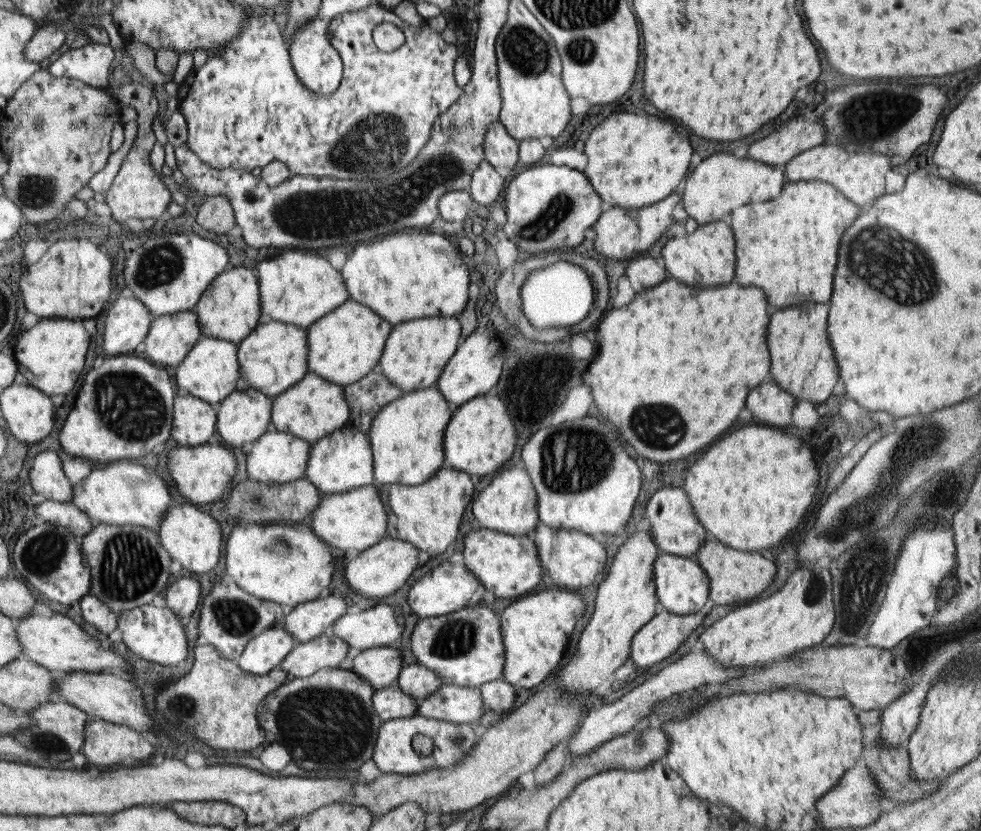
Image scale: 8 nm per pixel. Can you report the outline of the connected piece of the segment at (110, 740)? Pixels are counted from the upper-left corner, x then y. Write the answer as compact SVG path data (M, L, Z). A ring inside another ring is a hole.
M92 717L87 722L86 740L81 752L92 766L122 764L124 767L132 767L134 762L146 760L154 752L154 746L146 740L144 732Z

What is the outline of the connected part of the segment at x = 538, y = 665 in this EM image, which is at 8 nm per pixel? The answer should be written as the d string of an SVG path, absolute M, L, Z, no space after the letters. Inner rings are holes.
M540 592L520 602L514 602L501 612L502 640L504 640L505 663L502 678L519 688L535 688L544 682L552 670L558 668L564 658L570 634L576 630L578 620L586 612L586 604L580 596L568 592Z

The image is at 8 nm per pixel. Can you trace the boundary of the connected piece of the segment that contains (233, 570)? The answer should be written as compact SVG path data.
M253 522L238 523L226 540L226 570L224 570L226 580L233 581L242 590L248 591L256 598L295 607L326 593L330 580L332 580L332 572L334 572L331 549L325 542L321 542L307 522L266 525Z

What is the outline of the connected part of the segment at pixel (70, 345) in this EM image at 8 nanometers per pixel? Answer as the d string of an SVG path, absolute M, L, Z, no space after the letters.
M40 320L14 342L18 372L44 394L72 394L88 370L88 350L92 350L92 334L80 320Z

